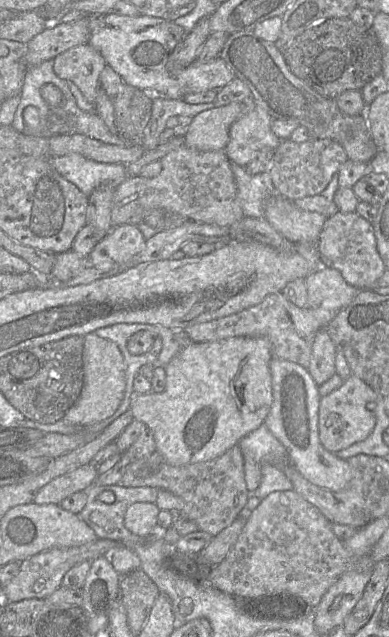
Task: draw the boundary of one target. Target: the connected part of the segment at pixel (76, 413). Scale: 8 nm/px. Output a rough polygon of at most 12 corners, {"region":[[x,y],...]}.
{"region":[[84,336],[84,383],[62,419],[89,425],[110,417],[125,391],[118,345]]}

